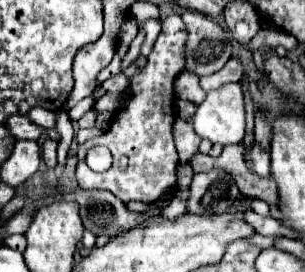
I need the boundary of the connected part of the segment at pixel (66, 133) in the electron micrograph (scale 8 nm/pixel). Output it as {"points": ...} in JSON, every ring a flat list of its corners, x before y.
{"points":[[64,110,59,112,60,113,57,115,58,118,55,125,55,129,60,135,57,148,57,161,58,164,66,164,68,151,75,137,75,133,68,113]]}

